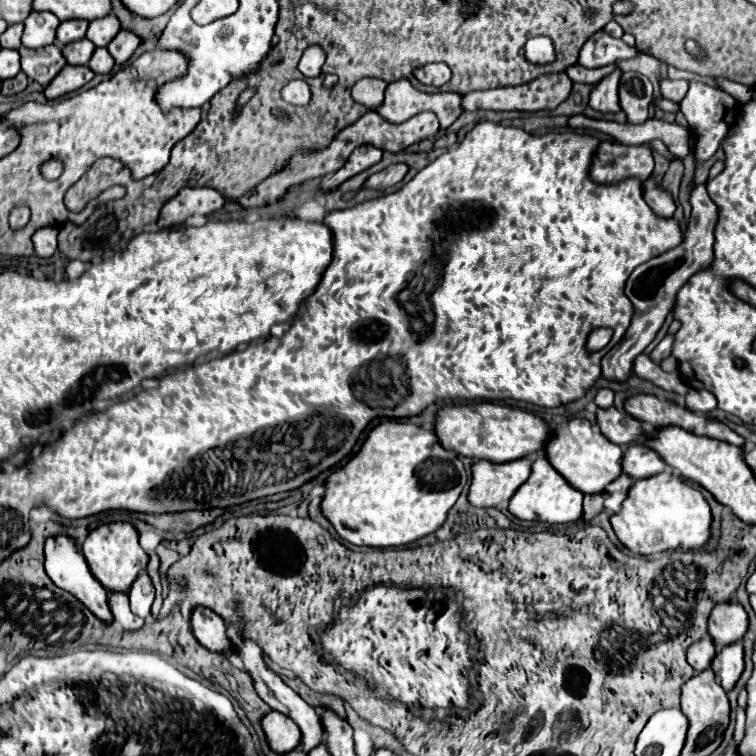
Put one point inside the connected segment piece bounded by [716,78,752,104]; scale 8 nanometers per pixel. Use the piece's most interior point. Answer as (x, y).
(742, 93)

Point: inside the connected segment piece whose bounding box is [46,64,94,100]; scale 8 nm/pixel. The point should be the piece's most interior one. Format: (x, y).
(71, 78)

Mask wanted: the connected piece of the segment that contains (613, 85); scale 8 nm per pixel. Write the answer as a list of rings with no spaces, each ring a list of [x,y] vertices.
[[[616,68],[608,76],[604,76],[598,84],[594,84],[590,92],[590,106],[598,112],[618,112],[618,80],[622,76],[622,70]]]

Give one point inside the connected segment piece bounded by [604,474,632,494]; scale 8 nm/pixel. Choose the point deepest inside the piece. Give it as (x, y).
(622, 483)

